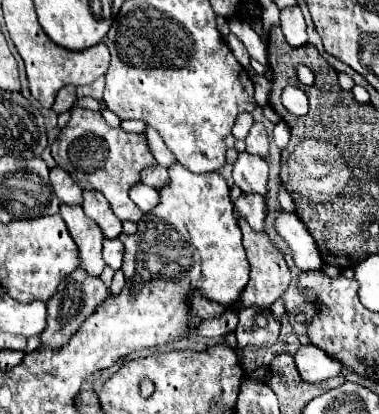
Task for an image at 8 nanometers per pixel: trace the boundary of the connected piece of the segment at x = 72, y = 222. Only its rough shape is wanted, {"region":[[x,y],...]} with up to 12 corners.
{"region":[[61,204],[71,238],[79,246],[81,268],[99,276],[101,228],[81,206]]}

